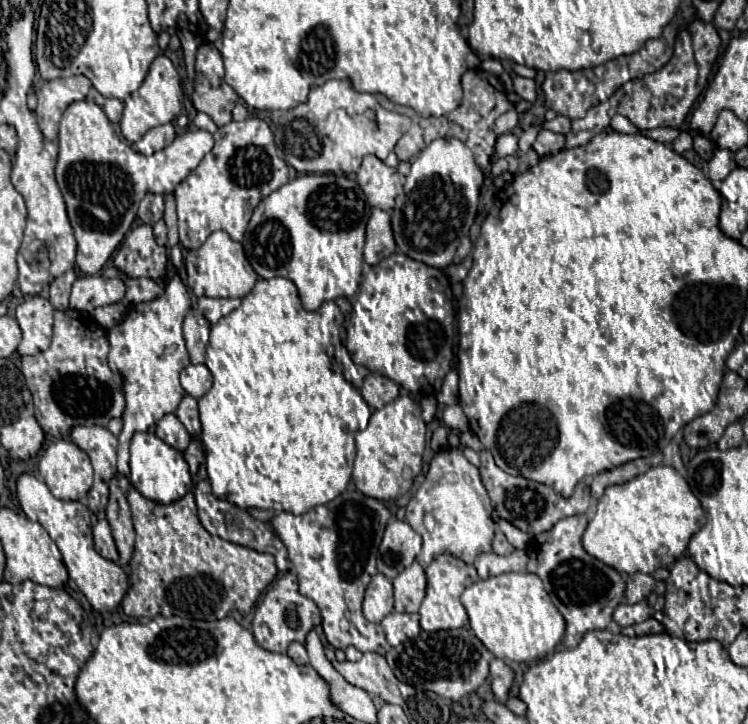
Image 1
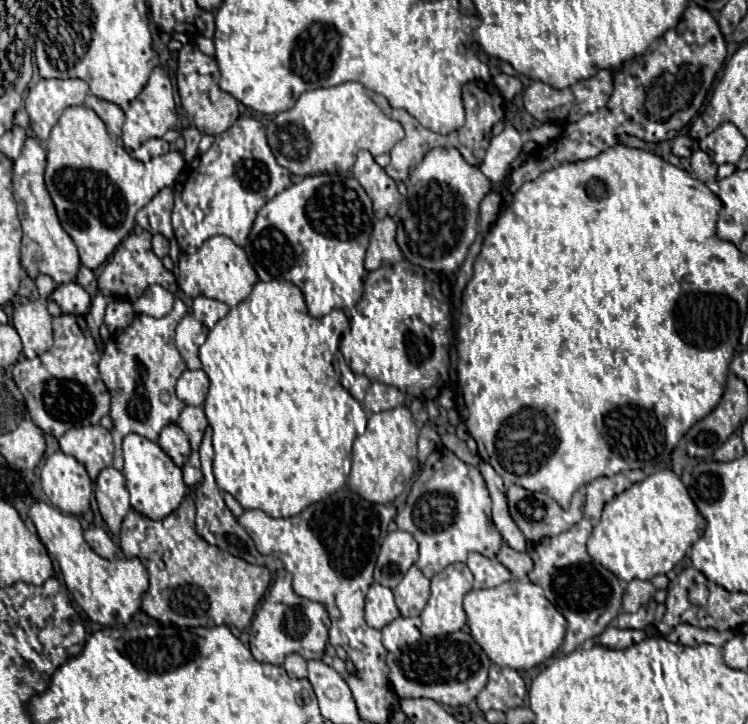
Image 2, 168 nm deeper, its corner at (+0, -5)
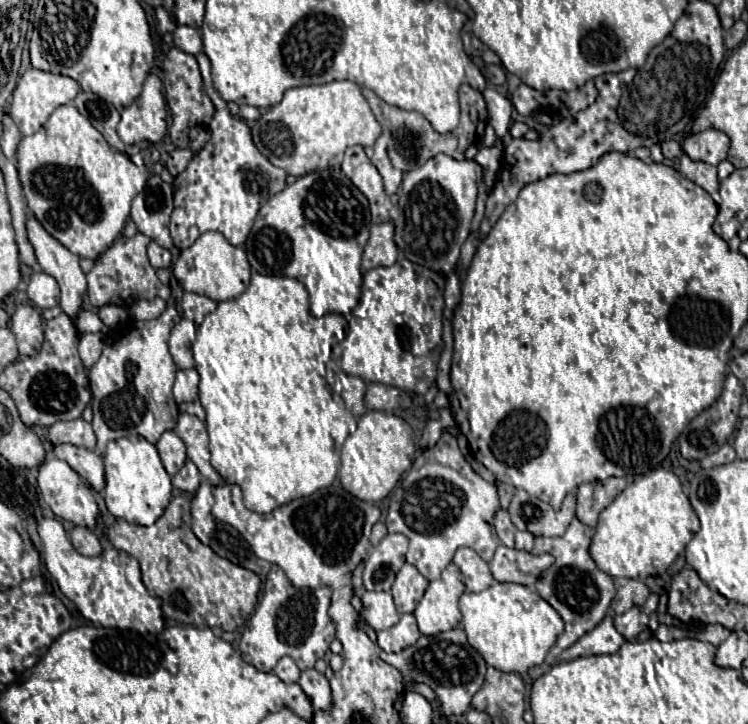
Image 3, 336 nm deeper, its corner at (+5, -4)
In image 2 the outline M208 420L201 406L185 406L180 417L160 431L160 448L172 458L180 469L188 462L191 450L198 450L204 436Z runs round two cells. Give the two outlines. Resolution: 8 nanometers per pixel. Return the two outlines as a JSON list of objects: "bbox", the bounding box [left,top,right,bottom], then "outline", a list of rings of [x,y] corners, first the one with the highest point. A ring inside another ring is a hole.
[{"bbox":[176,406,208,450],"outline":[[[185,406],[180,413],[176,424],[188,436],[191,450],[198,450],[204,436],[208,420],[201,406]]]},{"bbox":[158,423,191,469],"outline":[[[176,423],[170,424],[160,431],[158,443],[160,448],[172,458],[174,464],[180,469],[190,458],[191,447],[188,436]]]}]

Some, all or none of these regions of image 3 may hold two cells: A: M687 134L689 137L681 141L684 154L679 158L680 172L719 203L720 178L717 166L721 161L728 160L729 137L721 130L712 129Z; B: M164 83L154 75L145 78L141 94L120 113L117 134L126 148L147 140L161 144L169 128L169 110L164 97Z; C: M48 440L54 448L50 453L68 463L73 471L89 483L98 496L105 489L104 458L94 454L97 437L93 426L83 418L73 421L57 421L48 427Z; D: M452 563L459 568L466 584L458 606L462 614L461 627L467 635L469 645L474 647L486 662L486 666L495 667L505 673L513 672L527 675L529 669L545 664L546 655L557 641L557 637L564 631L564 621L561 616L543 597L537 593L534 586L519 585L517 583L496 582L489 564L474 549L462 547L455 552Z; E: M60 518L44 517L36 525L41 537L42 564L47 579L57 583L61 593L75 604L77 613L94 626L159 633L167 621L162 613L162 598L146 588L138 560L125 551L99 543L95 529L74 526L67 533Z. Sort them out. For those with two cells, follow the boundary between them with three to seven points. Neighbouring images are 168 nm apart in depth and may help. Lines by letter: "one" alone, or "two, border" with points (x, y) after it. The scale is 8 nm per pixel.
A: two, border (684, 154), (695, 160), (709, 162), (716, 166)
B: one
C: two, border (54, 445), (69, 443), (83, 446), (93, 451)
D: two, border (495, 582), (483, 590), (476, 592), (467, 591)
E: two, border (68, 533), (70, 542), (82, 554), (96, 555), (104, 547)

